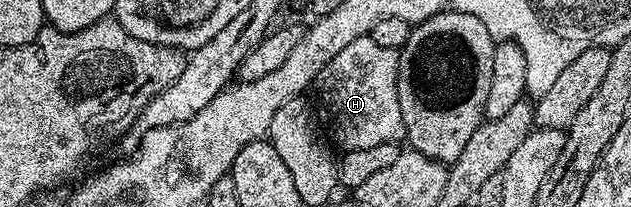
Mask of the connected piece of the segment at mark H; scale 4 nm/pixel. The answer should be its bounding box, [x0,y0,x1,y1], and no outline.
[315,36,405,151]

